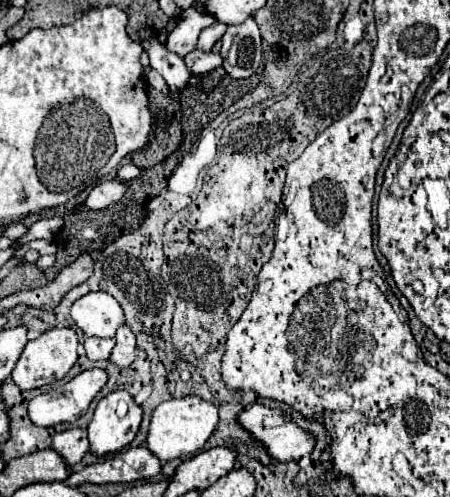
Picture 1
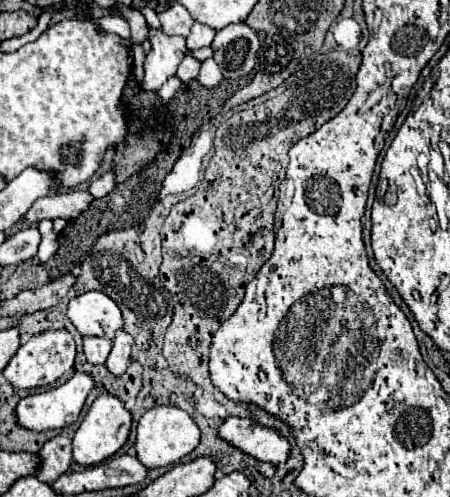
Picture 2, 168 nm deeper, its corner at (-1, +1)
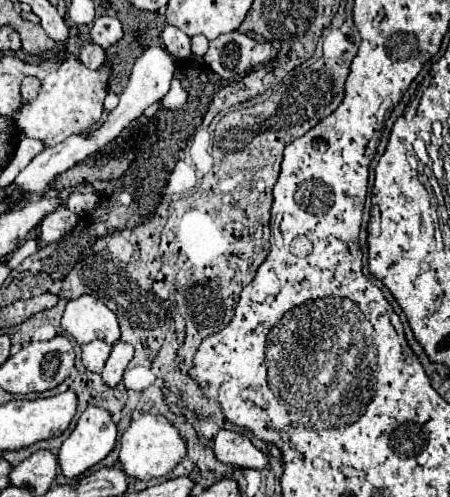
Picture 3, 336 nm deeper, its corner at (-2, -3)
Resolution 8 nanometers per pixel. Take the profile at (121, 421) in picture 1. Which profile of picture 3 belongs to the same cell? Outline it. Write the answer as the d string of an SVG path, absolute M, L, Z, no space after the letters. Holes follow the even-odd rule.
M87 407L81 413L75 429L65 439L65 443L61 445L61 449L57 453L57 465L61 469L61 475L65 475L69 479L77 477L77 475L85 473L89 467L93 467L95 463L99 463L101 459L105 459L115 445L115 437L117 437L117 429L115 429L115 423L111 421L109 411L105 411L101 407Z

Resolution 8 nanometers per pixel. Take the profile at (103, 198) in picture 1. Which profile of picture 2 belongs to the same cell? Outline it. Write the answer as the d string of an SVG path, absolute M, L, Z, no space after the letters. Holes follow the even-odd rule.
M76 189L70 193L56 193L56 195L48 195L42 197L34 203L34 207L30 207L30 211L24 215L24 219L28 223L38 223L42 219L74 219L78 217L82 211L88 209L88 205L94 201L94 197L86 191L86 189Z

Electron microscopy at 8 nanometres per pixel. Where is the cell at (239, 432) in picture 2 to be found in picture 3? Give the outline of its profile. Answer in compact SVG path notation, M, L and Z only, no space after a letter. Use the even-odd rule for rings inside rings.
M221 429L213 441L215 457L233 467L247 469L263 469L269 463L269 457L259 451L245 435L239 435L231 429Z

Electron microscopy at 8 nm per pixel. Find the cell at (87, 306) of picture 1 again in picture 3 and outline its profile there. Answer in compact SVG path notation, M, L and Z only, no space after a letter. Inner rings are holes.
M83 295L67 303L61 317L61 327L79 343L91 343L95 339L113 345L119 341L119 323L115 313L97 297Z

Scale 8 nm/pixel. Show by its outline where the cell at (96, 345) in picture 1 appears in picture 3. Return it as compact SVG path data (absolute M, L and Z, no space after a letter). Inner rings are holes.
M91 341L87 345L83 345L83 365L87 371L93 371L93 373L101 373L103 371L103 365L107 361L111 353L111 347L103 341Z

